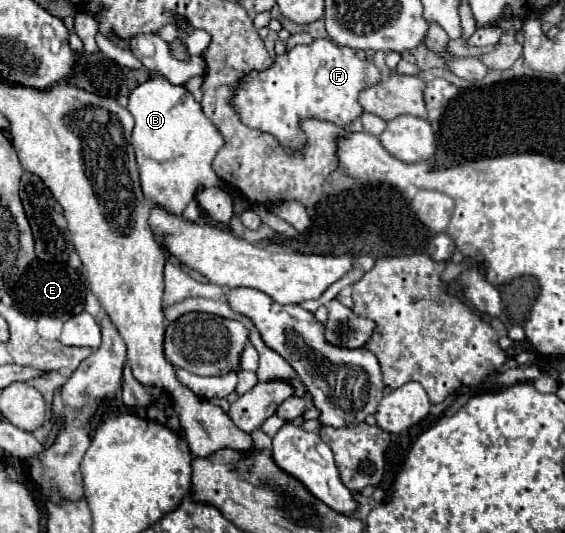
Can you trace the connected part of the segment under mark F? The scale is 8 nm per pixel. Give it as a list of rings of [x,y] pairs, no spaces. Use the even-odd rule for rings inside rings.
[[[313,40],[309,46],[295,46],[283,56],[277,56],[269,70],[247,74],[235,90],[233,106],[247,126],[273,134],[283,146],[299,148],[305,142],[305,134],[299,128],[303,118],[345,126],[363,114],[357,100],[359,92],[379,80],[377,66],[361,60],[353,48],[339,46],[331,40]]]

